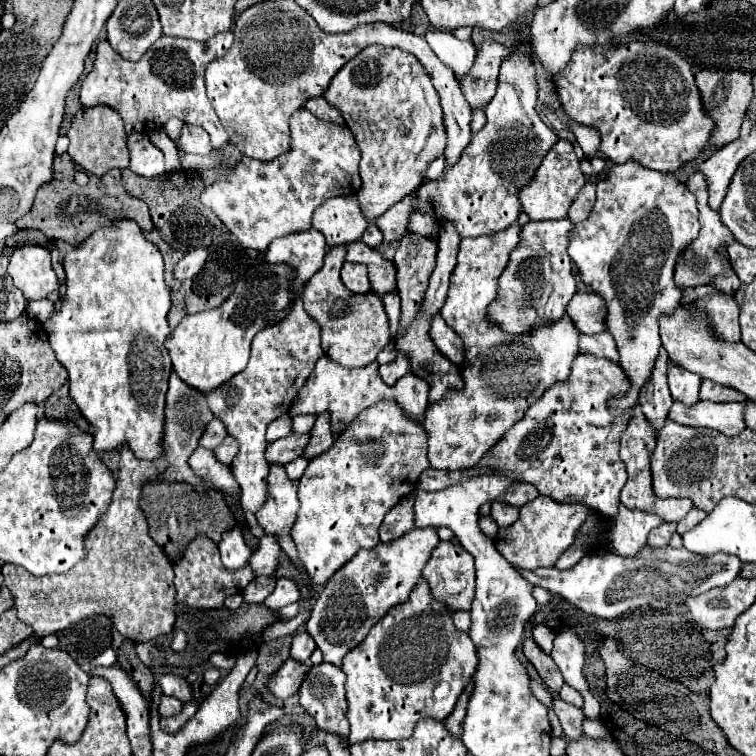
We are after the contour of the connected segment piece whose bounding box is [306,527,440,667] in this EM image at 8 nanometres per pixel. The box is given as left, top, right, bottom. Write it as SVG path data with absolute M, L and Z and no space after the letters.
M438 527L412 529L388 545L380 543L370 551L358 551L336 575L332 575L318 595L306 623L306 631L324 653L324 661L340 667L346 653L364 641L368 631L388 613L388 609L408 599L438 541Z

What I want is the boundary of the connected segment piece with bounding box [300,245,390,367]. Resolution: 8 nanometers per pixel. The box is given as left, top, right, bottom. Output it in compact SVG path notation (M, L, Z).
M345 245L330 247L322 269L306 283L300 297L306 313L320 325L324 353L344 367L364 367L376 361L376 355L390 345L388 317L382 301L376 299L376 295L352 295L352 291L344 287L340 269L345 262L346 251Z

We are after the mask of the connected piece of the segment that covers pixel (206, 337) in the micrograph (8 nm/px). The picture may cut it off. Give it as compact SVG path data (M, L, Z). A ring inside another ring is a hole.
M262 259L262 263L254 265L244 279L238 281L234 293L224 305L186 315L166 343L174 373L188 387L208 395L230 381L236 373L244 371L250 357L250 343L254 335L264 329L264 315L268 315L268 311L280 311L280 307L288 305L288 279L292 279L290 267L272 265Z

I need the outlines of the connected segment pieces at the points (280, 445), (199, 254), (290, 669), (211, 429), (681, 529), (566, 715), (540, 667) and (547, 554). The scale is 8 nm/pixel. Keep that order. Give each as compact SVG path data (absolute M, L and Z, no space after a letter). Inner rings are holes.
M308 431L308 433L292 433L292 435L284 437L284 439L278 439L272 445L268 445L268 449L266 449L268 463L286 465L292 459L298 459L304 453L304 449L306 449L306 445L310 441L310 435L312 435L312 431Z
M194 249L190 253L186 253L176 265L174 265L174 279L184 281L184 279L192 279L204 265L208 257L206 249Z
M288 659L288 661L280 667L280 671L270 679L270 685L268 685L268 687L270 687L270 691L272 691L276 697L288 699L288 697L292 697L292 695L298 693L298 689L300 689L300 685L302 685L302 681L306 679L308 671L310 671L308 665L298 663L298 661L294 661L294 659Z
M212 419L212 421L206 425L204 435L200 437L198 445L204 447L204 449L214 449L214 447L218 447L226 437L228 437L228 433L226 433L224 423L220 423L220 419Z
M694 507L694 509L692 509L692 511L678 523L678 533L684 535L688 529L692 529L694 525L698 525L704 517L706 517L706 513L704 513L702 509L696 509L696 507Z
M554 697L552 701L552 711L558 715L560 723L562 723L562 729L564 729L564 735L572 741L580 739L582 737L582 731L580 731L580 721L584 719L584 713L582 709L574 707L574 705L568 705L566 701L562 701L560 697Z
M524 639L522 641L522 651L526 655L526 659L536 667L538 675L542 677L542 681L548 685L548 689L552 689L554 693L560 691L560 687L564 685L564 679L556 667L556 663L552 661L550 655L546 655L532 639Z
M536 497L524 507L520 507L520 519L498 531L494 543L502 557L514 567L538 569L538 567L554 567L558 557L574 543L578 529L584 525L588 517L588 507L584 503L562 505L548 497Z

